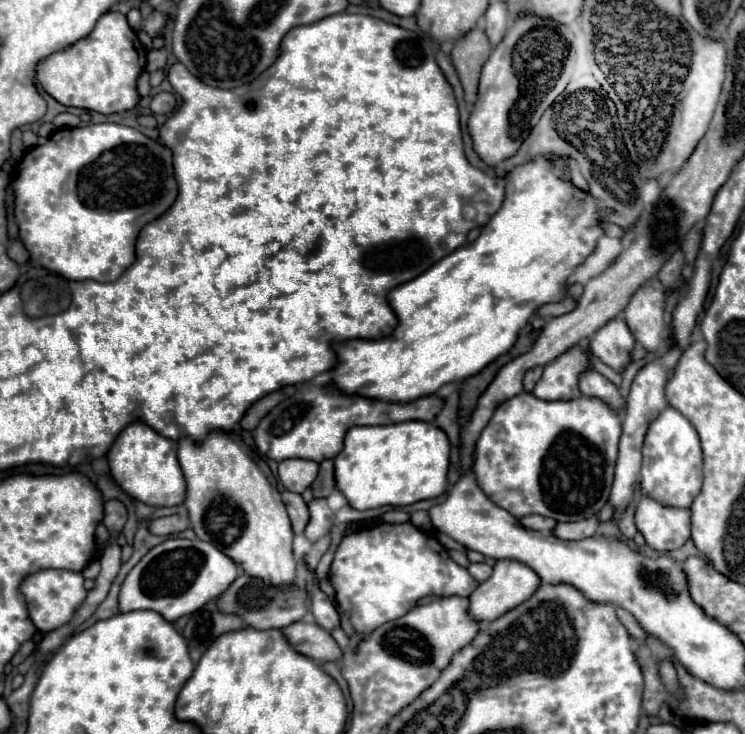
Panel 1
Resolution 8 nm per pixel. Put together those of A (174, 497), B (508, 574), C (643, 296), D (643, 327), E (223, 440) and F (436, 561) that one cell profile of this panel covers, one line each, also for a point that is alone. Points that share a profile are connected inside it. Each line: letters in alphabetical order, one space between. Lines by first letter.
A
B
C D
E
F

